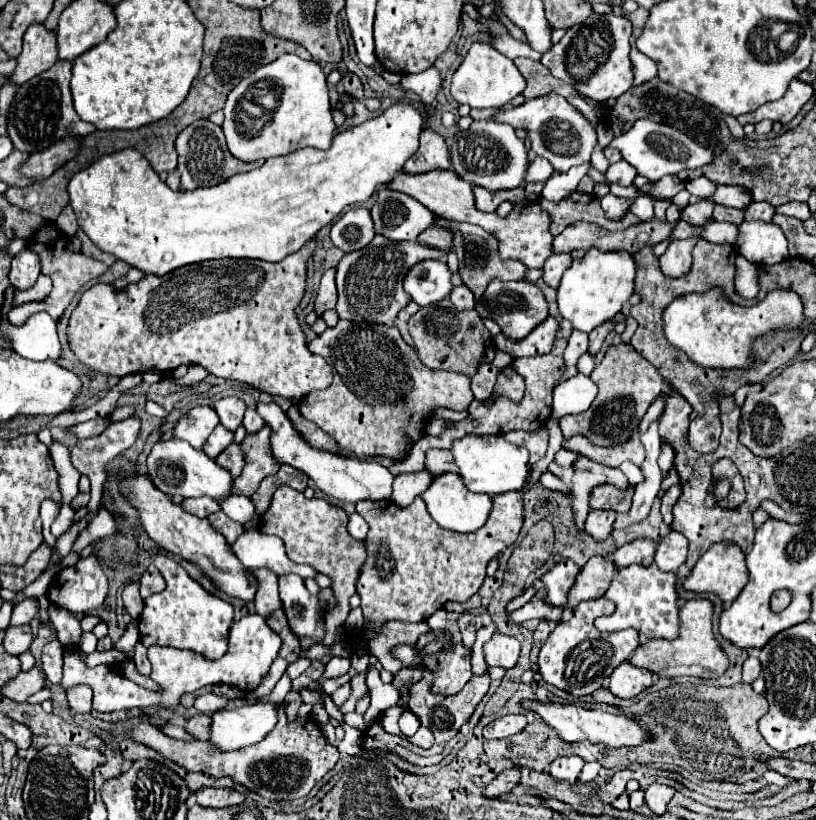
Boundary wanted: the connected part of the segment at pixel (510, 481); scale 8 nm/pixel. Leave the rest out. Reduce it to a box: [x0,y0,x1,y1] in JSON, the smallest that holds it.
[453,435,529,495]

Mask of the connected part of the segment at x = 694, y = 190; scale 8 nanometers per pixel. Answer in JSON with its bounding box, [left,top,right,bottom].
[685,177,717,197]

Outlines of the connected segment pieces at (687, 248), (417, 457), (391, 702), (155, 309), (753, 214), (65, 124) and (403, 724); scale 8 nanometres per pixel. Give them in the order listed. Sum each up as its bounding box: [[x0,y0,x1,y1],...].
[[659,235,701,279],[389,447,427,477],[364,667,401,725],[67,241,333,399],[745,201,775,221],[7,61,95,153],[399,707,419,737]]

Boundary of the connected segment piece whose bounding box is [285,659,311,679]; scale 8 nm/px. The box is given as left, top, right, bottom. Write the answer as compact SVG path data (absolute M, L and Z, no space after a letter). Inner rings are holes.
M297 659L295 663L291 663L289 667L287 667L287 675L289 675L289 679L295 679L295 677L299 677L307 667L311 665L311 661L309 659Z

